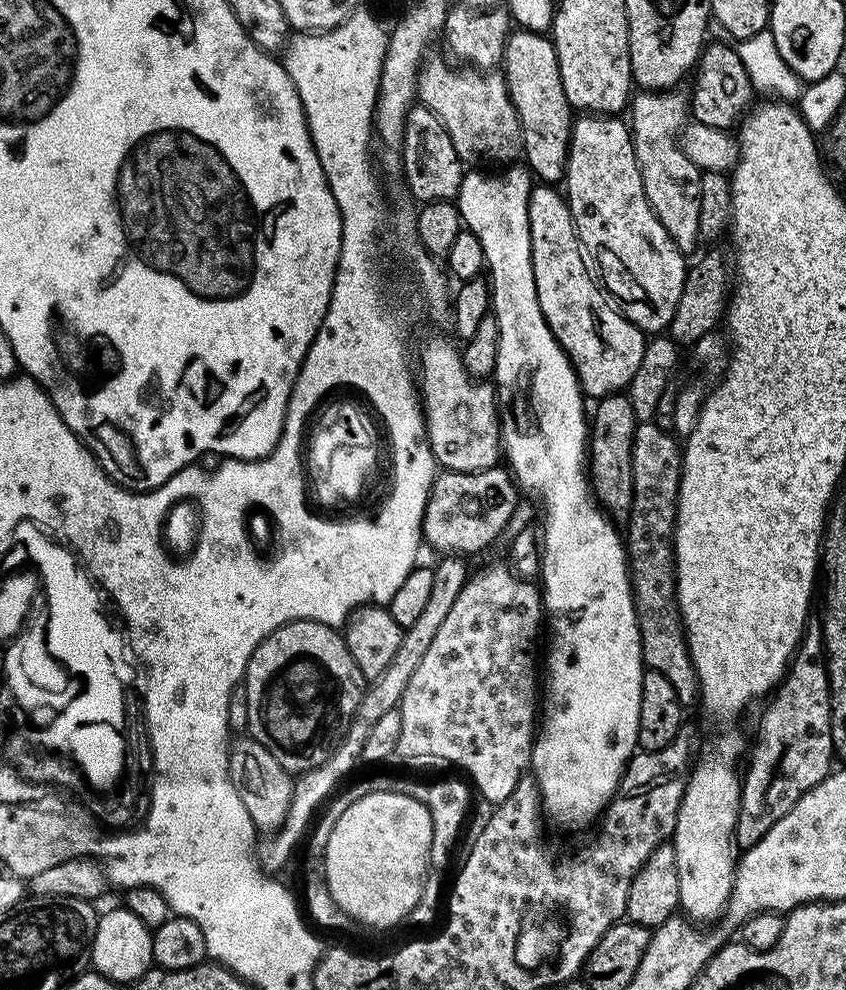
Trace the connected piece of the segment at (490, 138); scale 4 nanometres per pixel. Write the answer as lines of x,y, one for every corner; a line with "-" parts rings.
435,54
427,57
418,77
418,100
446,126
460,161
466,166
508,166
519,161
524,150
522,126
503,75
496,70
453,66
445,60

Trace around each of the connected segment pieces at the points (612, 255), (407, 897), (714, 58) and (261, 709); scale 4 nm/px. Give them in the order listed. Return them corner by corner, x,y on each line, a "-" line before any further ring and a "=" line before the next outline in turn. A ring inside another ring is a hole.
584,114
573,123
567,184
572,224
598,276
600,271
603,291
641,332
668,330
682,295
686,256
674,246
646,198
632,133
625,121
623,124
612,114
=
379,792
378,794
366,794
366,798
358,798
358,802
353,804
345,803
340,808
340,817
338,823
334,825
334,830
330,833
330,842
326,842
326,854
324,855
324,869
326,870
326,882
334,902
346,915
349,921
365,924
368,928
392,928
395,924
404,924
408,915
418,906
420,895
424,892
424,882
428,879
428,863
430,862
430,850
432,849
432,823
430,822
430,810
422,806
414,798
406,794
397,792
=
711,41
701,52
694,69
694,88
690,91
689,113
698,124
724,131
733,129
753,105
756,87
738,57
735,47
725,41
=
295,620
274,630
254,650
242,685
248,692
249,724
246,732
258,741
288,772
303,774
322,766
344,743
344,735
356,716
366,691
366,681
343,635
333,625

